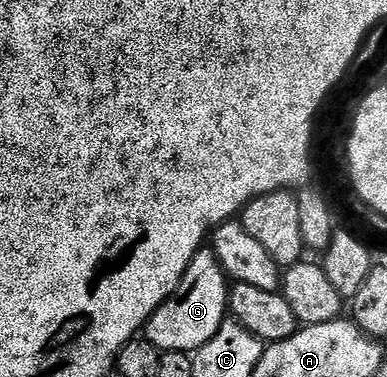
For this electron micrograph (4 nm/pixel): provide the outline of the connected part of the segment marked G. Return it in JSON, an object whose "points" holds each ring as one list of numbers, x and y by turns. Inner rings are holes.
{"points":[[210,248,198,250,179,287,159,305,157,312,153,312,147,321,145,336,161,351,191,354,209,344,209,340,217,336,221,324,228,321,227,301,230,295,227,273,221,268,215,251]]}

